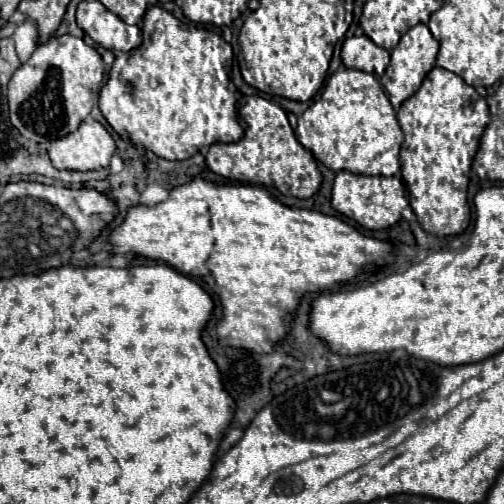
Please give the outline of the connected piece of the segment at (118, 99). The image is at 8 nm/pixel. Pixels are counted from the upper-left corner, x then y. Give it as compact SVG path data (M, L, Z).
M150 6L144 14L144 24L142 24L142 46L126 52L126 54L116 54L114 66L110 70L108 82L102 86L100 90L100 110L104 114L104 118L108 120L108 124L114 128L114 132L124 140L134 144L136 148L144 148L148 152L154 152L160 158L166 160L186 160L192 158L194 154L202 152L204 148L218 144L218 142L238 142L244 136L242 126L238 124L238 116L236 116L236 86L230 80L230 66L232 66L232 46L221 35L204 28L192 28L192 26L184 26L178 18L174 18L170 12L162 10L160 6Z

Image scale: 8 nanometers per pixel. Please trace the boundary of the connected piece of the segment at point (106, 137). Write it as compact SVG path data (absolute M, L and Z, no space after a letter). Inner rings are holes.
M88 116L78 130L54 140L48 156L58 170L100 170L110 164L114 152L116 144L110 132Z

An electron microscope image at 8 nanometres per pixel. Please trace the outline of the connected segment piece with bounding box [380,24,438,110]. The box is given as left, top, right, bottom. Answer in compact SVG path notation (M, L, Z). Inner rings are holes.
M418 24L414 28L410 28L402 38L400 44L392 50L390 54L390 66L386 68L386 72L380 76L380 84L384 88L384 92L388 94L394 110L400 108L400 104L410 98L414 92L418 92L422 80L426 78L426 74L434 68L436 62L436 54L438 54L438 40L430 34L426 24Z

